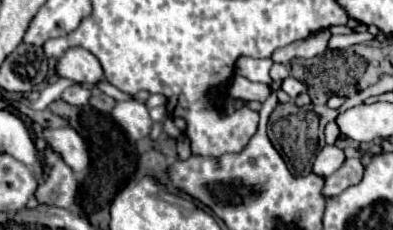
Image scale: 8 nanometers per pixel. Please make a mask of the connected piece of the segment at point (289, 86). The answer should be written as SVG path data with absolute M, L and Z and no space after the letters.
M285 78L285 80L283 80L281 90L283 90L283 92L287 92L287 94L295 100L301 92L305 92L305 86L303 86L299 80L295 80L295 78Z

